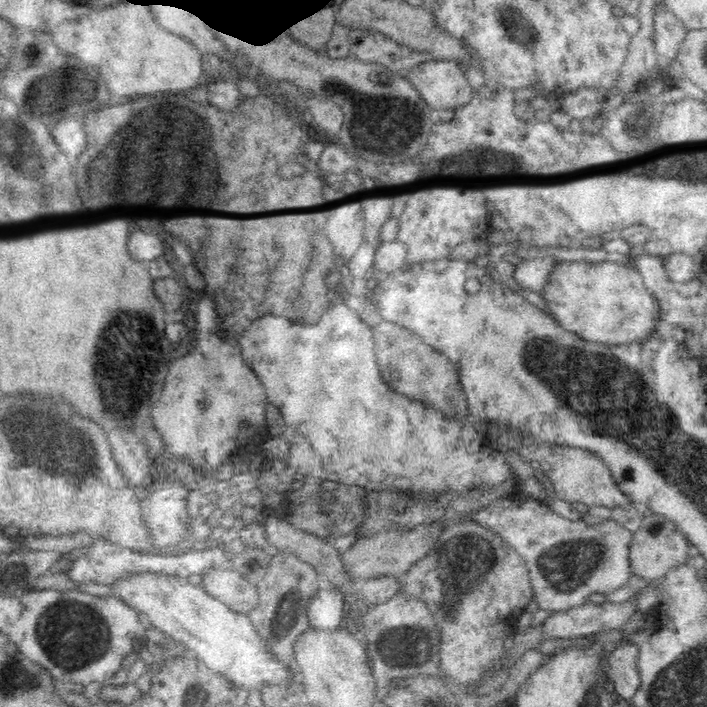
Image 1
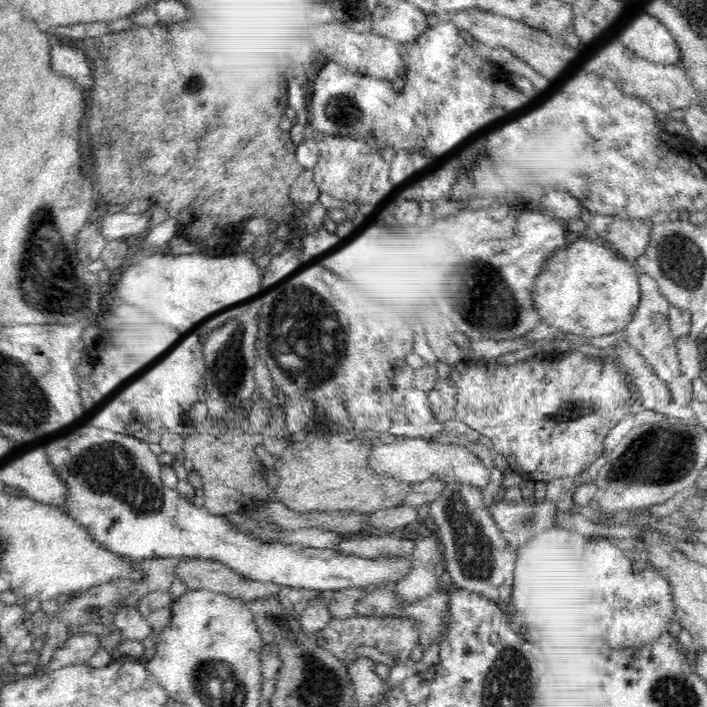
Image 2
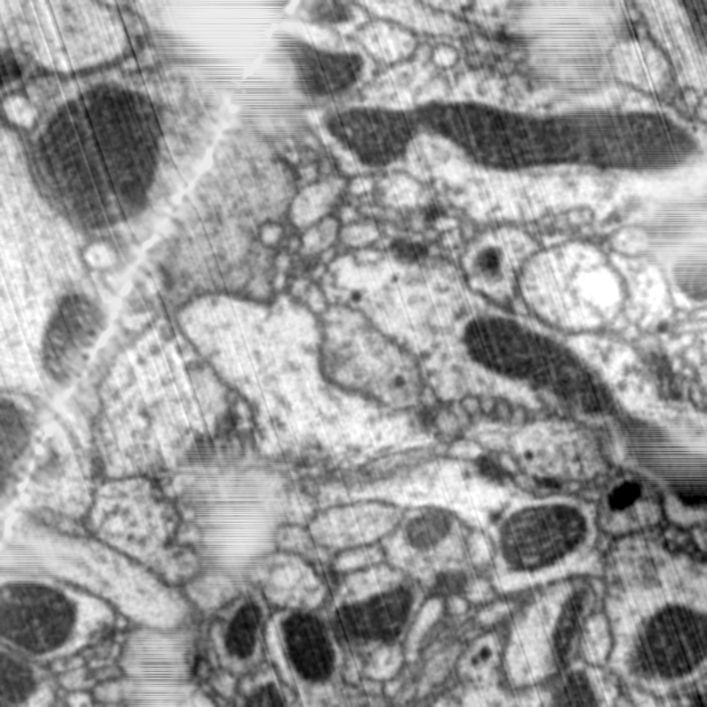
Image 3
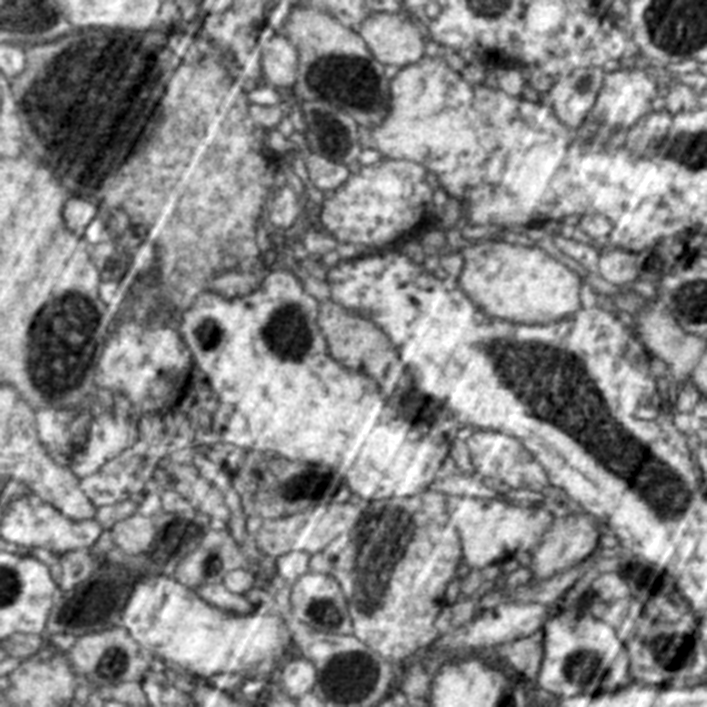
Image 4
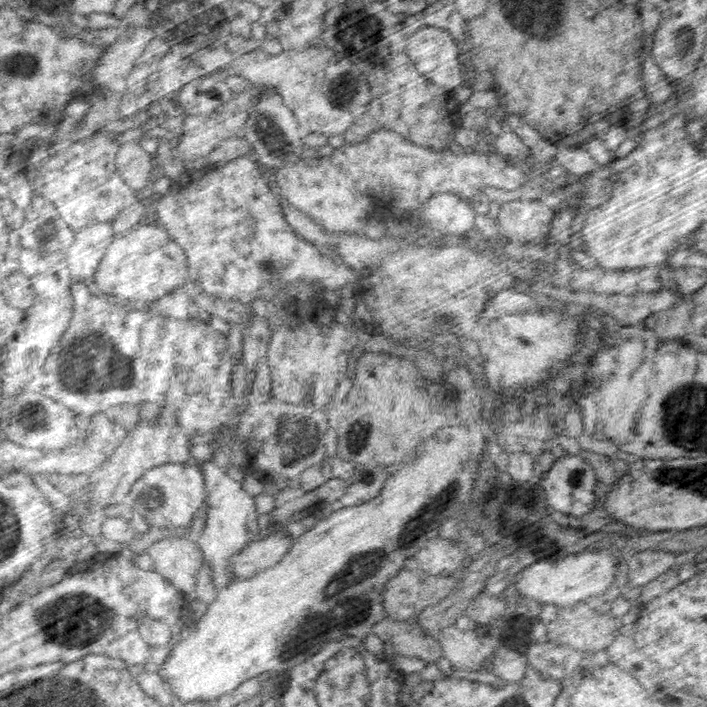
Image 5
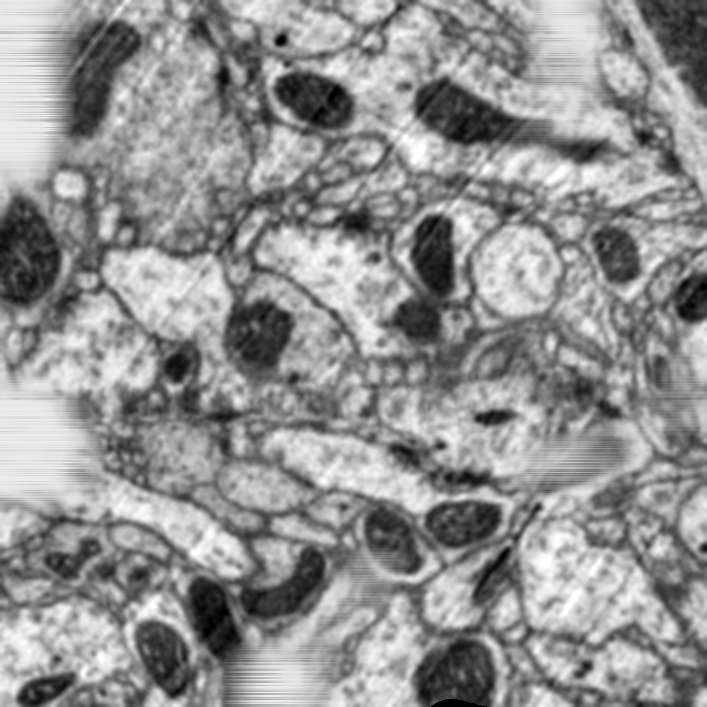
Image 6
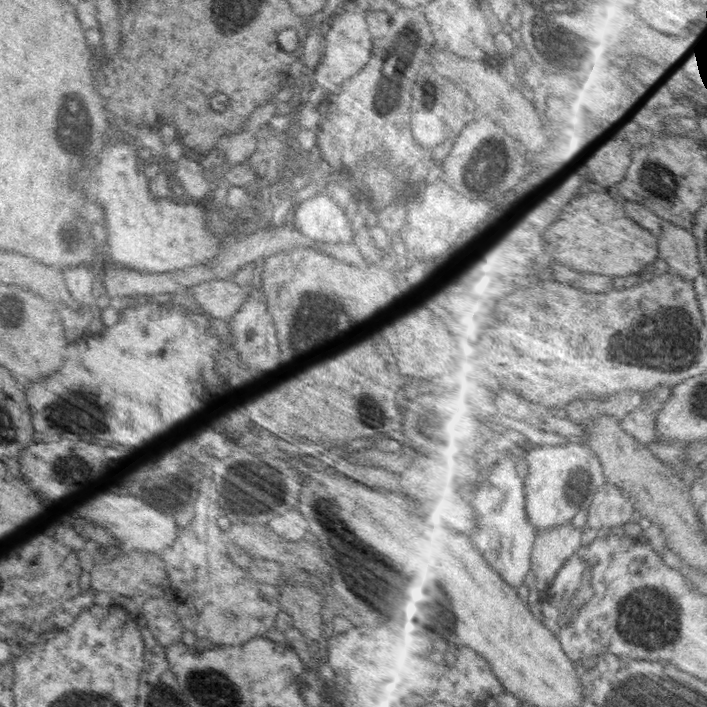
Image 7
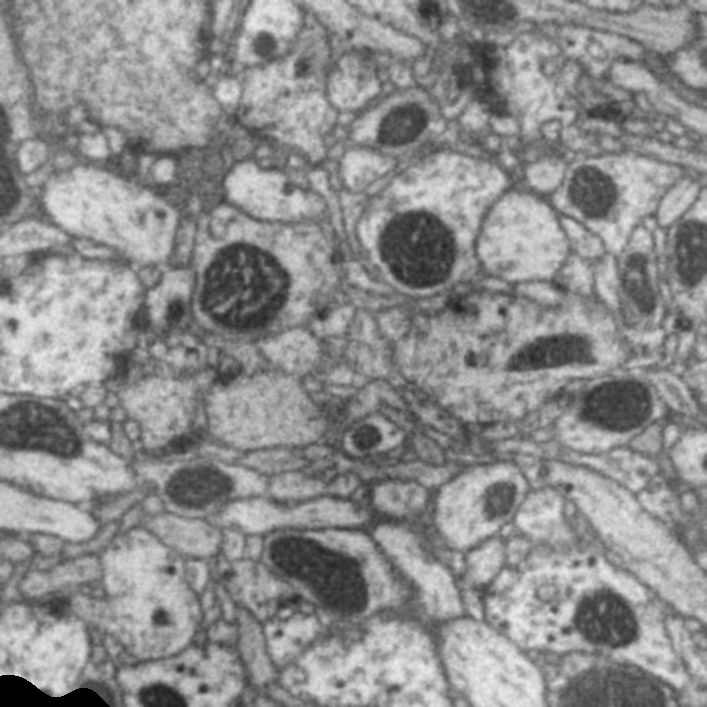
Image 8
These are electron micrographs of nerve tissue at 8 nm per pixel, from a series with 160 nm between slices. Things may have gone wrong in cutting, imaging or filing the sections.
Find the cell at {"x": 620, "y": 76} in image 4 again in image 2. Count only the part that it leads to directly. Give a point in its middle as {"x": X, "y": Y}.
{"x": 644, "y": 35}

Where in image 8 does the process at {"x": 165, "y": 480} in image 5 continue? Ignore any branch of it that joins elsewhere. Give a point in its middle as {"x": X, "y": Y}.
{"x": 474, "y": 506}

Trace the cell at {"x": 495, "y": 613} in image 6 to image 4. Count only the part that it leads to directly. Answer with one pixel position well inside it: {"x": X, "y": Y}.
{"x": 527, "y": 654}

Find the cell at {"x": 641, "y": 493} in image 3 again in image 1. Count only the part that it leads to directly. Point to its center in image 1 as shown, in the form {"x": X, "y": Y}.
{"x": 659, "y": 546}

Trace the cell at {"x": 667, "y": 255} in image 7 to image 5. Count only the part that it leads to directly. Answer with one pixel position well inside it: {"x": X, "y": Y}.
{"x": 90, "y": 242}

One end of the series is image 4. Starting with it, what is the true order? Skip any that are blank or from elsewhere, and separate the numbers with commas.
4, 1, 3, 6, 2, 8, 7, 5

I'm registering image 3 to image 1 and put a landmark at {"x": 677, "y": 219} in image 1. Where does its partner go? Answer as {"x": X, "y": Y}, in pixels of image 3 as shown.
{"x": 629, "y": 202}

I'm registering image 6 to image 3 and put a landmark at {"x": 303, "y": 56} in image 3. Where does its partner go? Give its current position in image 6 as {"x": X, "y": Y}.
{"x": 272, "y": 23}

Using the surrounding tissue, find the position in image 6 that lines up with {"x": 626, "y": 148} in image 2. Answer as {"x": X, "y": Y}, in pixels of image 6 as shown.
{"x": 587, "y": 148}

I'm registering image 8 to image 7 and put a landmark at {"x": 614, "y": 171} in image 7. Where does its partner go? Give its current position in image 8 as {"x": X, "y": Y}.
{"x": 551, "y": 170}

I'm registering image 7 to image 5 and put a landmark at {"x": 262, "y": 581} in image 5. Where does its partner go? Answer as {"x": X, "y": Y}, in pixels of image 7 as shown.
{"x": 476, "y": 553}

